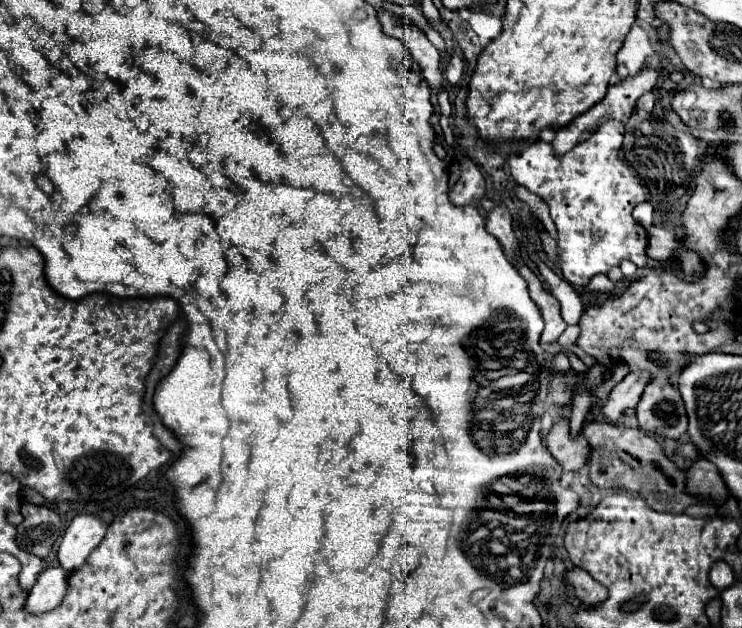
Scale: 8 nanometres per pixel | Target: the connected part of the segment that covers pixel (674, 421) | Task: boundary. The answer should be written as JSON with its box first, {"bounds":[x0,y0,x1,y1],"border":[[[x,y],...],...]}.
{"bounds":[635,371,687,439],"border":[[[665,371],[645,387],[645,393],[635,409],[639,429],[651,435],[679,439],[687,431],[687,413],[683,399]]]}

